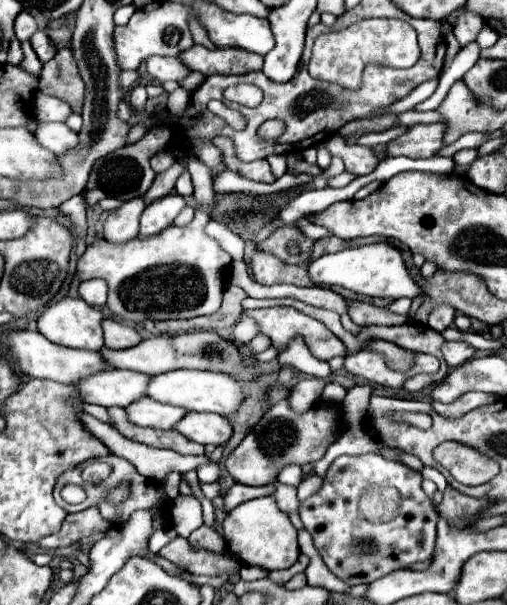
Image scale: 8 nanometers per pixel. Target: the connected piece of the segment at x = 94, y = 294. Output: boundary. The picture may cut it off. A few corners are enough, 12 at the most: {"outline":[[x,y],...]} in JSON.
{"outline":[[104,280],[80,284],[80,298],[102,308],[108,298]]}

